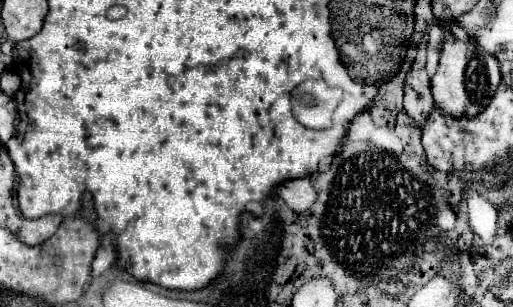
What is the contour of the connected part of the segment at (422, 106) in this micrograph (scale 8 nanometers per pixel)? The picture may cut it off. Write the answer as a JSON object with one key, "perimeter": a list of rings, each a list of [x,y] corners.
{"perimeter":[[[424,33],[421,41],[417,44],[417,54],[412,70],[406,78],[404,88],[404,110],[406,114],[416,122],[416,126],[422,130],[428,122],[430,112],[434,110],[430,78],[425,70],[427,60],[428,33]]]}

